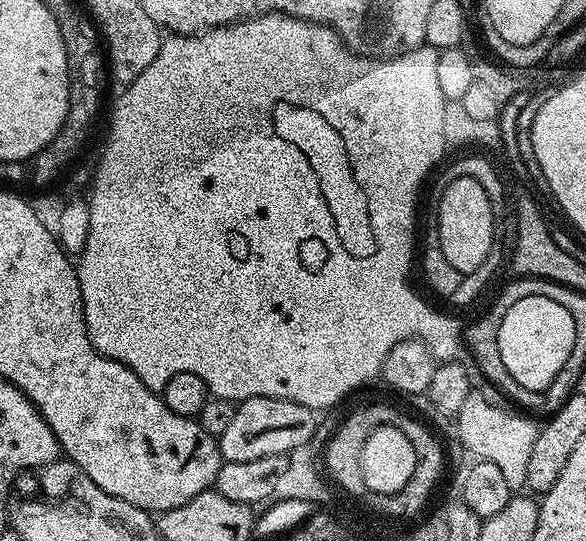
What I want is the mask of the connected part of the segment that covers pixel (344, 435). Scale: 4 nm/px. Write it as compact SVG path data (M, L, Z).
M370 403L367 407L358 407L338 428L334 431L334 436L330 439L330 444L326 447L326 467L325 470L329 474L338 475L342 479L342 475L346 477L346 467L350 469L350 465L354 463L356 458L360 458L360 453L364 449L364 441L368 441L368 437L378 427L395 427L400 429L400 433L404 433L404 437L408 437L408 441L412 441L412 449L416 449L416 472L424 473L430 471L430 475L434 479L438 479L442 475L442 447L438 444L438 439L425 427L422 423L417 423L410 415L405 415L402 411L397 411L394 407L389 407L386 403Z

